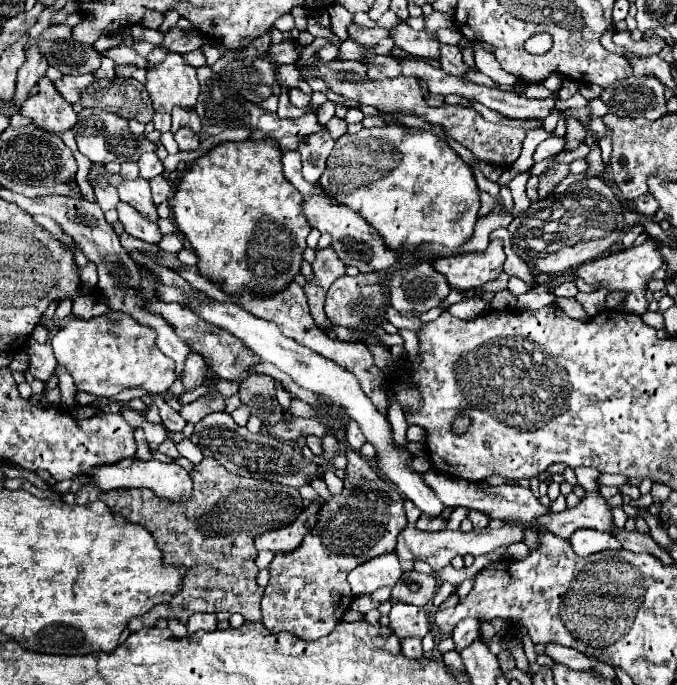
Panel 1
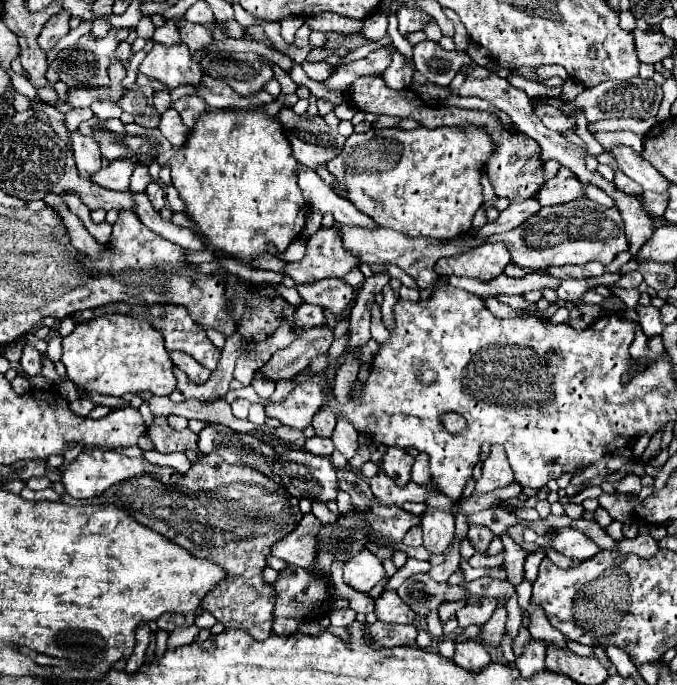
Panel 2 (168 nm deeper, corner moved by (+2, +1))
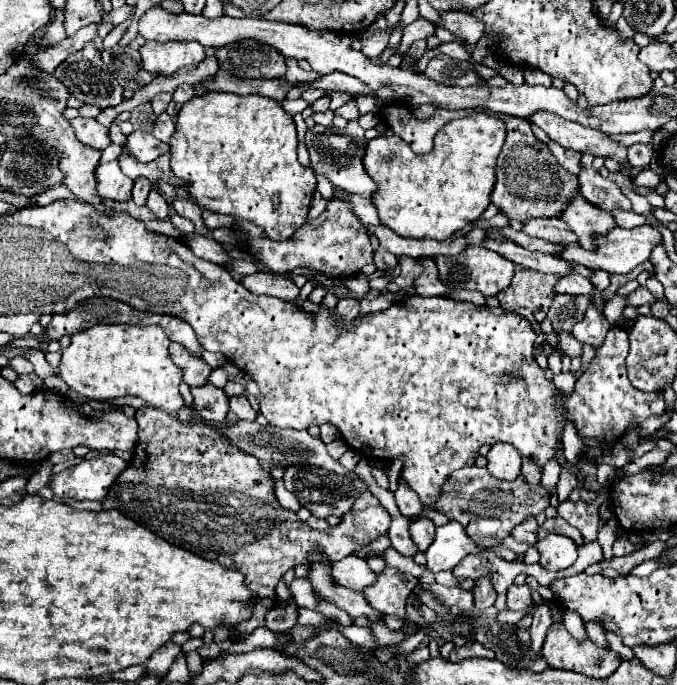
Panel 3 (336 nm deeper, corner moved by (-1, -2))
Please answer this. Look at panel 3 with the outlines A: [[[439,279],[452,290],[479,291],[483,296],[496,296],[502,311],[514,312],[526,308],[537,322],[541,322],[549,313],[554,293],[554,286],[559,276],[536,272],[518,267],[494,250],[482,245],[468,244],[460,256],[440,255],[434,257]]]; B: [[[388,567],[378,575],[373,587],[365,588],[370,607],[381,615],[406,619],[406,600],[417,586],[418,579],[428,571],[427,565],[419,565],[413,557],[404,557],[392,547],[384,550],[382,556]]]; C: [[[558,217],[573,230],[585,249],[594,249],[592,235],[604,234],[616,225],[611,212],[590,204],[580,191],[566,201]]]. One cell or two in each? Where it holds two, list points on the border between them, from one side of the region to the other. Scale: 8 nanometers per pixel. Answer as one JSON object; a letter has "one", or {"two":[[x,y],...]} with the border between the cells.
{"A":{"two":[[517,266],[508,285],[495,295]]},"B":{"two":[[388,567],[394,567],[401,572],[411,573],[417,579]]},"C":"one"}

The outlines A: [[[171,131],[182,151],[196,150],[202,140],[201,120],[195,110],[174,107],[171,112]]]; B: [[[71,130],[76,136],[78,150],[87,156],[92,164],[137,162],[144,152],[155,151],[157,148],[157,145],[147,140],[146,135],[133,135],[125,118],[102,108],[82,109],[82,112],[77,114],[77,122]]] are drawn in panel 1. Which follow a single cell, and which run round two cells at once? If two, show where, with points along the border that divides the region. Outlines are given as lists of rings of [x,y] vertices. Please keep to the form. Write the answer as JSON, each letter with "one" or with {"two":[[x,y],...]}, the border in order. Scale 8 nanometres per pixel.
{"A":{"two":[[174,133],[181,126],[186,126],[194,132],[201,134]]},"B":"one"}

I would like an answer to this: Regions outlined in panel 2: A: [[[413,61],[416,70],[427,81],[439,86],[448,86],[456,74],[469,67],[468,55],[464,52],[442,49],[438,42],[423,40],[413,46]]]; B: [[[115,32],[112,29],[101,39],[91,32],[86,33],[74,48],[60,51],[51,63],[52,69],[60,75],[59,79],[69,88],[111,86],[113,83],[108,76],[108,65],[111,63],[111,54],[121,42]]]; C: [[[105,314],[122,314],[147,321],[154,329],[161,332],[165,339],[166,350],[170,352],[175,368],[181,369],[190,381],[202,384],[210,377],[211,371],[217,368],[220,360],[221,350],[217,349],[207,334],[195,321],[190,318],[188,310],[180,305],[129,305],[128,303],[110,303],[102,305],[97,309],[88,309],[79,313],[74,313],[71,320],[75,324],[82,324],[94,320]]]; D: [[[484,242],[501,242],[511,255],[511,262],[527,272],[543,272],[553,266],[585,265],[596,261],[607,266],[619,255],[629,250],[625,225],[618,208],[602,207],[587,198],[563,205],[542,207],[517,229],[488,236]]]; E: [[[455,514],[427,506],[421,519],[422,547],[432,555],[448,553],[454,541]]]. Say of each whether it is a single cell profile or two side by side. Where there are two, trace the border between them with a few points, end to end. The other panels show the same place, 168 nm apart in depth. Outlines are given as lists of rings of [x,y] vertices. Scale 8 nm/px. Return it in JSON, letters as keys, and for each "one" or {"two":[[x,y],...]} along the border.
{"A":"one","B":"one","C":{"two":[[170,352],[173,350],[186,352],[210,371]]},"D":"one","E":"one"}

